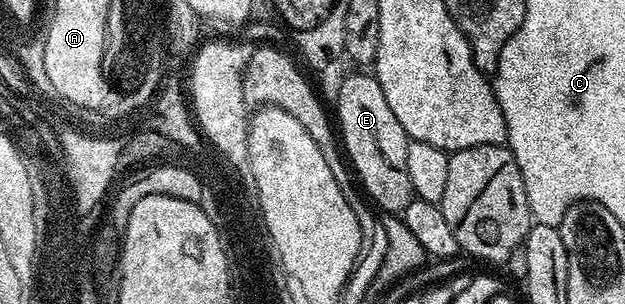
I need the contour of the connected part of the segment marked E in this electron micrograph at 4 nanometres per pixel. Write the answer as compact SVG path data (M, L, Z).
M355 70L352 76L344 78L343 85L339 88L339 101L335 104L336 113L334 112L337 132L346 159L366 199L380 213L401 214L405 206L416 199L413 182L409 182L409 166L405 166L409 137L401 122L397 122L389 102L385 102L385 94L374 75L367 73L366 76L363 72L366 71Z

